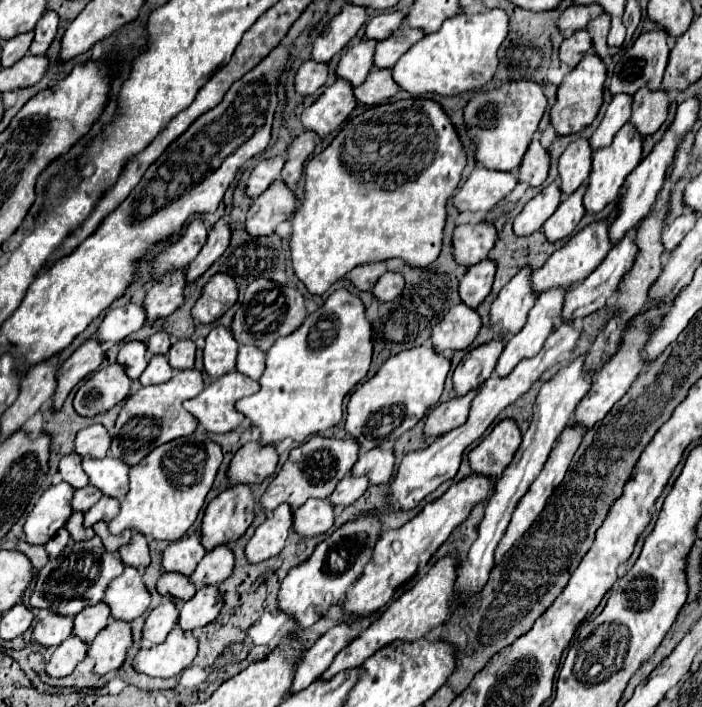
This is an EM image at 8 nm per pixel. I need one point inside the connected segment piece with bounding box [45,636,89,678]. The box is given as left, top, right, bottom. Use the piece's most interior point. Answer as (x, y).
(66, 656)

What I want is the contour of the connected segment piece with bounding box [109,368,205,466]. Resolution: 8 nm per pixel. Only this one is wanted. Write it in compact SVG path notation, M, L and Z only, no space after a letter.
M197 368L175 370L175 374L169 382L139 388L133 396L127 398L127 402L117 418L109 454L115 458L123 458L123 462L133 466L133 464L139 464L157 446L171 442L175 438L181 438L185 434L191 434L197 428L199 420L193 418L193 414L189 414L181 404L183 404L183 400L201 394L203 388L205 388L203 372Z

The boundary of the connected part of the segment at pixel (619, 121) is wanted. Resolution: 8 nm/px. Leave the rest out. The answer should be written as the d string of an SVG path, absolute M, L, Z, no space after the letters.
M615 94L613 96L613 102L609 104L609 108L605 112L605 118L601 120L595 134L589 138L593 150L611 144L617 130L631 118L631 106L633 106L633 96L631 94Z

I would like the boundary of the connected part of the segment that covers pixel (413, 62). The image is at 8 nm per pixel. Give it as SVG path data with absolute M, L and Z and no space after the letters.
M493 8L481 14L457 14L445 20L439 32L425 34L417 44L413 44L393 66L393 78L399 88L411 92L413 96L429 92L451 96L483 88L497 72L497 52L507 34L509 16L501 8Z

